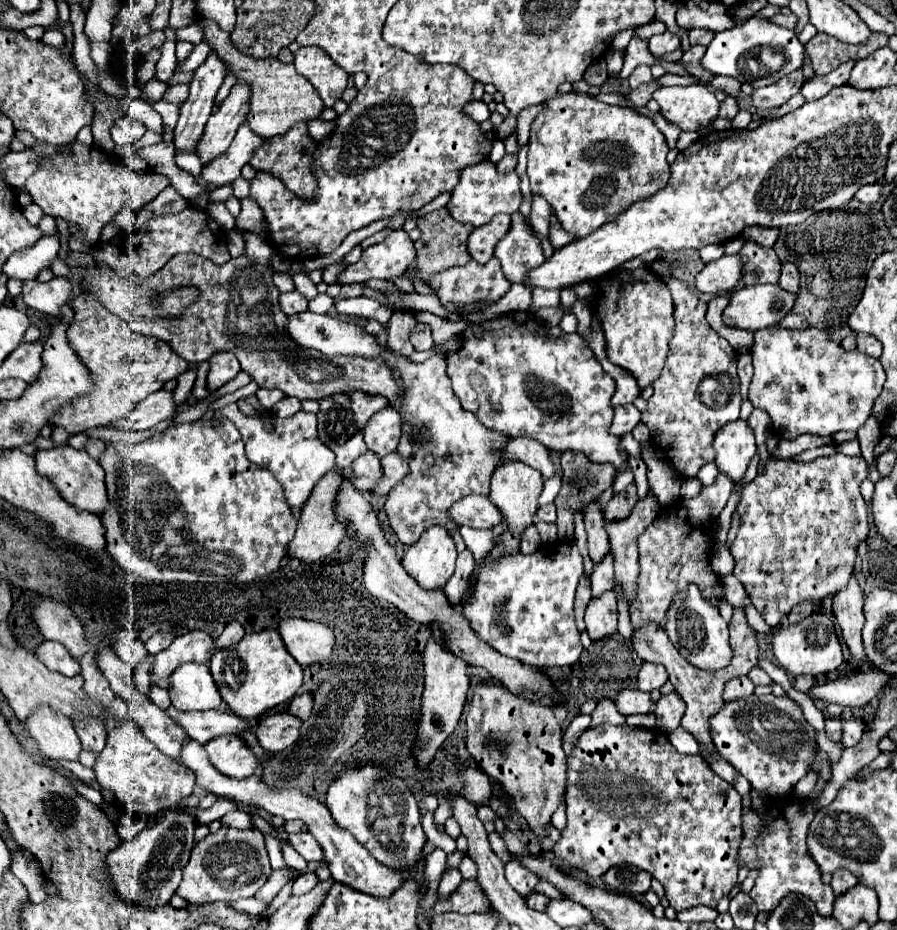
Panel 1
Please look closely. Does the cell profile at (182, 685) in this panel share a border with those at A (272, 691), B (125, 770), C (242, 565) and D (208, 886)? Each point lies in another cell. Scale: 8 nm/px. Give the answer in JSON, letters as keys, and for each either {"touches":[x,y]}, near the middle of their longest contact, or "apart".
{"A":{"touches":[214,682]},"B":"apart","C":"apart","D":"apart"}

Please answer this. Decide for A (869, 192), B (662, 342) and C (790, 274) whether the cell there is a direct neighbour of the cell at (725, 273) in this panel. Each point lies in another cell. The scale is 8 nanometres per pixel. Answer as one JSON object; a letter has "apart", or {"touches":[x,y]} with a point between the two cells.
{"A":"apart","B":"apart","C":"apart"}

